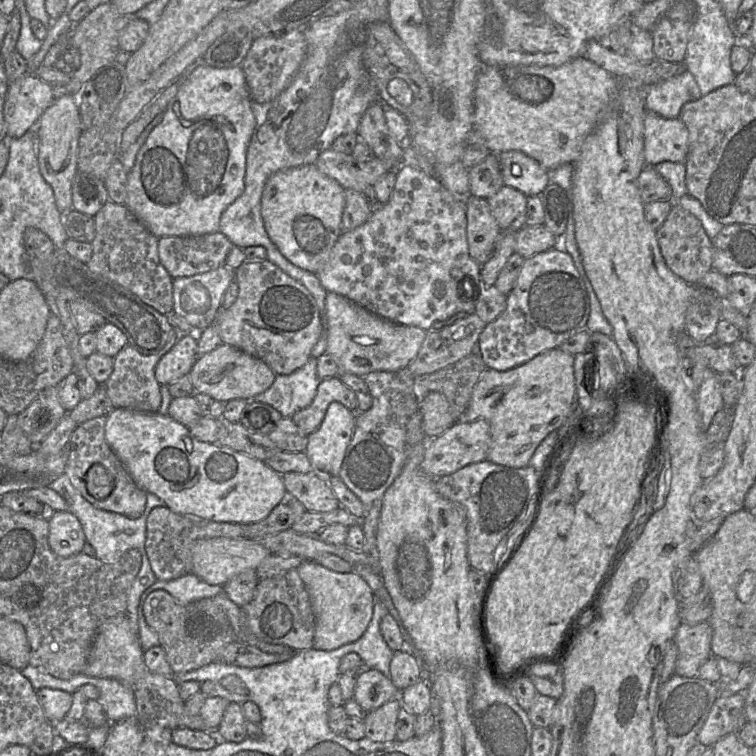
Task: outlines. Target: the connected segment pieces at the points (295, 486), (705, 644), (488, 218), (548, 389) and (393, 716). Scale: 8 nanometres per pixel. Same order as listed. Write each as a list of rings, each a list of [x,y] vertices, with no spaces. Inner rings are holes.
[[[287,472],[281,474],[287,492],[296,497],[309,512],[330,512],[340,507],[340,503],[333,493],[327,478],[318,472],[298,473]]]
[[[708,621],[696,625],[681,623],[674,642],[678,648],[675,674],[693,678],[699,676],[701,665],[712,655],[712,626]]]
[[[468,195],[466,217],[469,255],[482,265],[492,256],[501,230],[486,199]]]
[[[554,348],[507,371],[486,368],[459,421],[486,420],[491,433],[486,460],[510,468],[523,468],[529,466],[540,443],[563,425],[575,401],[575,392],[574,355]]]
[[[399,697],[368,712],[364,718],[365,736],[373,741],[388,742],[396,739],[396,722],[402,707]]]

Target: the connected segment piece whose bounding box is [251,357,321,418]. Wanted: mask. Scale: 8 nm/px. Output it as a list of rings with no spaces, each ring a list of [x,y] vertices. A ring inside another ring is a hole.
[[[310,357],[299,369],[288,375],[276,375],[272,385],[263,393],[256,395],[251,401],[268,404],[279,411],[283,418],[309,406],[313,401],[321,379],[317,375],[317,358]]]

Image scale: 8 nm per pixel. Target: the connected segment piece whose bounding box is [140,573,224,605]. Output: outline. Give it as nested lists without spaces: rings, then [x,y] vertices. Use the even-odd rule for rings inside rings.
[[[193,573],[184,574],[167,581],[157,580],[143,592],[140,599],[146,599],[155,590],[166,591],[182,605],[224,593],[223,586],[210,585]]]

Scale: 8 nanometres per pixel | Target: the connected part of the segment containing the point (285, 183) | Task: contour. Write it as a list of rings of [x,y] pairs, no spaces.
[[[316,164],[280,170],[265,183],[261,215],[265,230],[281,254],[295,266],[317,274],[342,233],[345,189],[322,174]]]

